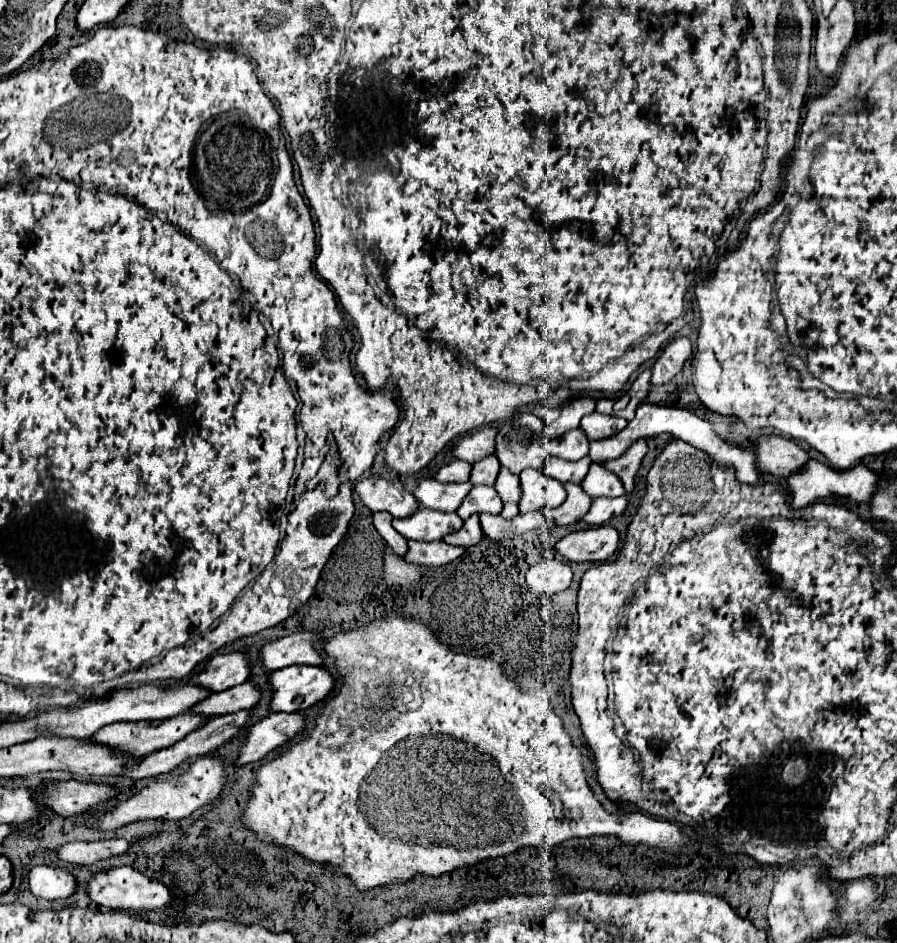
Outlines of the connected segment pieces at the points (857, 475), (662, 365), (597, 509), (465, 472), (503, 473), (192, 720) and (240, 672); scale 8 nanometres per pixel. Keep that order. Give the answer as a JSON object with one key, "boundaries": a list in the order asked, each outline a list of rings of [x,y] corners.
{"boundaries":[[[[809,459],[797,473],[791,473],[789,477],[785,477],[787,483],[787,493],[789,493],[789,501],[793,505],[793,509],[801,509],[809,503],[813,503],[815,499],[821,497],[831,497],[831,495],[841,495],[841,497],[849,497],[857,503],[869,501],[871,495],[875,493],[875,483],[877,483],[877,475],[871,473],[867,467],[863,465],[855,465],[849,469],[831,469],[825,463],[819,463],[815,459]]],[[[679,337],[679,339],[671,341],[653,365],[651,383],[653,385],[669,383],[683,369],[685,361],[691,357],[691,351],[693,351],[693,345],[687,337]]],[[[625,495],[617,499],[609,499],[609,497],[595,499],[589,513],[583,517],[583,521],[589,525],[603,525],[605,521],[621,515],[627,509],[627,505],[629,505],[629,499]]],[[[453,459],[449,461],[447,465],[443,465],[437,473],[435,473],[435,479],[437,481],[443,481],[443,483],[451,483],[451,481],[469,481],[469,473],[471,473],[471,463],[465,463],[461,459]]],[[[501,469],[499,477],[497,477],[497,483],[495,483],[495,489],[497,489],[497,493],[503,499],[501,515],[505,519],[513,519],[515,515],[519,515],[519,509],[517,509],[517,501],[521,499],[519,475],[513,475],[507,469]]],[[[179,713],[177,717],[171,717],[169,721],[131,721],[131,723],[113,723],[113,725],[105,725],[101,727],[95,735],[93,735],[93,741],[99,741],[99,743],[105,743],[113,749],[119,749],[119,751],[125,751],[125,753],[133,753],[135,757],[143,757],[143,755],[149,755],[157,749],[163,749],[163,747],[169,747],[177,741],[181,741],[181,737],[185,737],[187,733],[191,733],[193,729],[199,729],[203,723],[211,721],[213,717],[197,717],[197,713]]],[[[245,651],[217,653],[207,663],[205,671],[191,679],[191,683],[203,685],[211,691],[225,691],[239,683],[245,683],[251,675],[251,659]]]]}

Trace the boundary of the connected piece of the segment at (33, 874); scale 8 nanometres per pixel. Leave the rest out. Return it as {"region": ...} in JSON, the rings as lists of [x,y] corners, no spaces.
{"region":[[[37,865],[29,871],[29,887],[35,897],[55,901],[71,897],[77,891],[79,883],[75,875],[65,869],[51,865]]]}

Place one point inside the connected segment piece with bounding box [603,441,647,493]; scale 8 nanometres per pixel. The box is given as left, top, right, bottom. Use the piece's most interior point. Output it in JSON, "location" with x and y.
{"location":[626,468]}

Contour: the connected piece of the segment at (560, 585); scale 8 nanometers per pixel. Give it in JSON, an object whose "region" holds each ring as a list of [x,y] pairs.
{"region":[[[547,559],[539,565],[529,567],[527,571],[527,585],[543,595],[555,595],[559,591],[565,591],[571,585],[571,579],[571,565],[557,559]]]}

